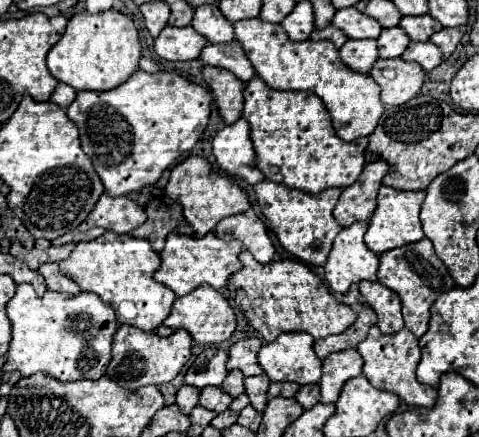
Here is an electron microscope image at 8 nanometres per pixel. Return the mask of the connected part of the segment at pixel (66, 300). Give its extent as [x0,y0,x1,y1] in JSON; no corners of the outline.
[4,283,118,381]

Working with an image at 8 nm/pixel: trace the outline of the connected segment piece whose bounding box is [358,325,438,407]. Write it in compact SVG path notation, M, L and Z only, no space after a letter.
M374 325L368 333L368 337L358 345L358 353L364 359L364 377L382 391L396 393L404 403L416 407L432 407L436 403L436 389L418 383L416 379L416 367L420 363L420 347L418 339L412 335L412 331L402 329L392 335L380 333L380 329Z

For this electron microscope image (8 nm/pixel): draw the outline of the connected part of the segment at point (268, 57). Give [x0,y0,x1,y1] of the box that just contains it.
[234,17,384,141]

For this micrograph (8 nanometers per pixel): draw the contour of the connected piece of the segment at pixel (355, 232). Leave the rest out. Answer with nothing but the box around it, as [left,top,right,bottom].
[324,221,378,295]

